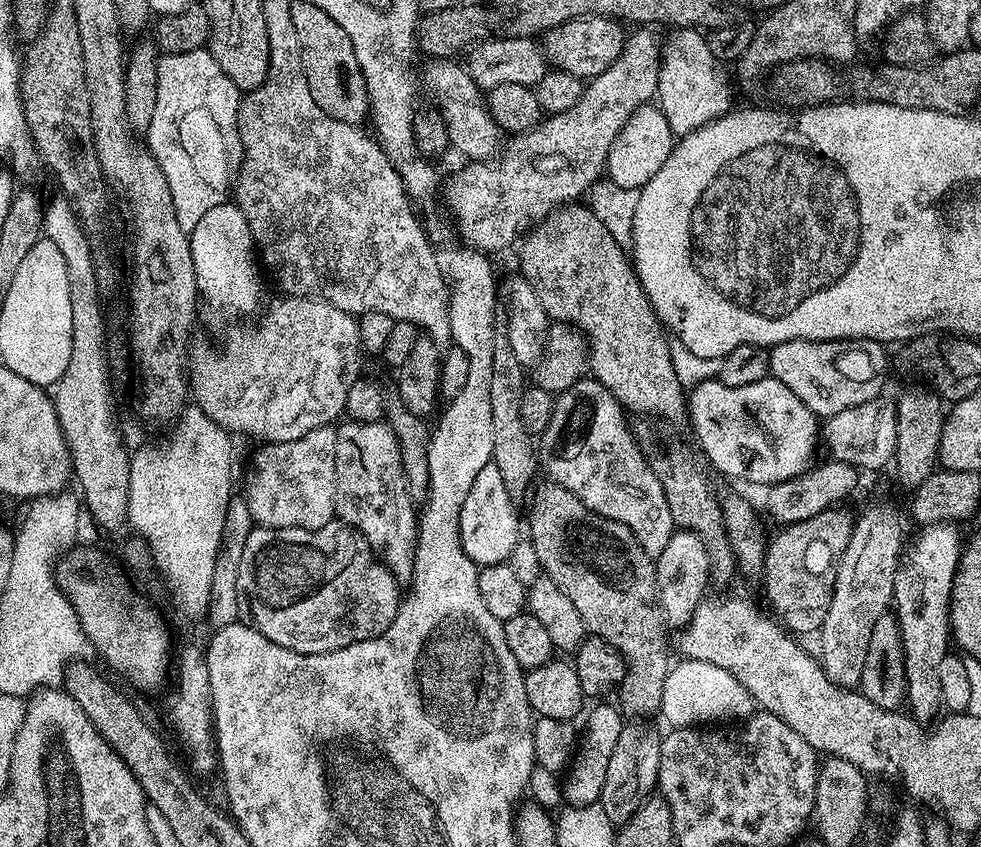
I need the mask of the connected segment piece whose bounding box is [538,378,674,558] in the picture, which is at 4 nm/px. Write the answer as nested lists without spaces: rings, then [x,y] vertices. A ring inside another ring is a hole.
[[[583,378],[576,382],[574,388],[559,393],[552,405],[552,416],[544,425],[538,438],[538,460],[548,471],[547,479],[576,495],[590,510],[622,523],[634,534],[641,544],[642,550],[653,558],[666,550],[666,542],[670,542],[674,531],[670,506],[666,506],[666,494],[662,490],[662,482],[650,470],[641,445],[636,445],[628,424],[624,421],[625,409],[595,378]]]

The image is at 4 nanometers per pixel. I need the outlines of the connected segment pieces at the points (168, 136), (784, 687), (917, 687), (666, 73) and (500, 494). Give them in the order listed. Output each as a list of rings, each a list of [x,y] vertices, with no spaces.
[[[207,47],[199,48],[193,52],[187,52],[186,54],[164,54],[158,59],[158,102],[154,102],[154,118],[150,118],[150,126],[146,133],[146,147],[149,152],[152,153],[153,158],[156,160],[156,165],[164,167],[160,169],[162,175],[166,180],[166,186],[172,184],[168,189],[170,192],[170,198],[172,199],[172,210],[176,213],[178,222],[182,226],[182,230],[187,233],[191,233],[192,227],[196,225],[198,218],[202,218],[202,214],[206,214],[206,210],[210,210],[213,206],[225,203],[227,194],[230,192],[230,180],[228,184],[228,140],[224,137],[224,128],[228,130],[235,129],[236,127],[236,115],[240,109],[240,102],[242,99],[242,93],[239,88],[234,86],[234,82],[230,82],[230,78],[226,78],[226,74],[222,70],[222,66],[218,66],[216,59],[212,57],[211,52]]]
[[[705,598],[681,632],[684,632],[680,636],[681,657],[714,663],[729,671],[763,711],[785,720],[817,753],[833,751],[834,744],[828,741],[828,735],[833,735],[832,723],[837,723],[836,715],[845,693],[832,684],[821,661],[802,645],[795,644],[792,641],[795,639],[775,619],[767,620],[744,600]]]
[[[940,522],[934,524],[927,524],[921,527],[922,531],[914,540],[911,548],[907,549],[905,553],[903,562],[899,567],[897,573],[895,574],[895,586],[894,586],[894,612],[897,620],[900,623],[900,630],[903,634],[903,646],[904,646],[904,665],[907,668],[907,678],[908,678],[908,704],[912,707],[910,708],[911,715],[916,718],[922,712],[932,712],[932,704],[936,704],[936,669],[943,669],[945,665],[945,658],[948,654],[948,642],[950,638],[952,639],[952,627],[951,627],[951,605],[955,593],[955,580],[960,570],[960,565],[962,562],[962,551],[964,546],[960,544],[960,532],[959,528],[955,523]]]
[[[682,28],[676,33],[674,46],[665,51],[661,61],[656,98],[674,134],[685,136],[702,125],[715,123],[734,104],[723,61],[710,50],[707,37],[696,28]]]
[[[489,462],[479,472],[460,518],[462,548],[478,566],[490,567],[505,563],[520,540],[520,524],[513,499],[507,494],[498,468]]]

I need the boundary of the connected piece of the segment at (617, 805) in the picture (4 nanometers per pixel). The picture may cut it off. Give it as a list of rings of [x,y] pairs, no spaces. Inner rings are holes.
[[[625,723],[622,734],[618,734],[614,754],[610,754],[610,767],[606,769],[606,782],[598,803],[616,826],[624,825],[658,788],[662,736],[644,724],[647,723]]]

